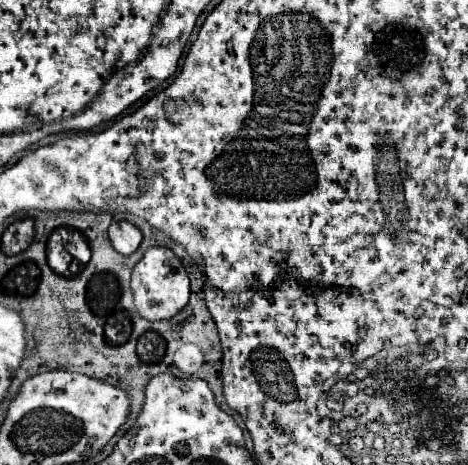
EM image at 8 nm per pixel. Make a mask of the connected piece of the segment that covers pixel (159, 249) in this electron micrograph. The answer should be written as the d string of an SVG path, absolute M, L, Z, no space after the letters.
M152 246L144 252L142 260L134 266L132 272L132 288L134 288L134 302L138 304L138 312L146 320L164 320L174 316L188 304L190 296L190 280L184 264L180 258L166 246Z

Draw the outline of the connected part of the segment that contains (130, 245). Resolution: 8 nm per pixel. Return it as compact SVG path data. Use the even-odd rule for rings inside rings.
M126 220L110 224L108 234L110 234L110 242L112 242L114 250L124 254L124 256L132 254L140 246L140 242L142 242L140 228L136 228L134 224L130 224Z

